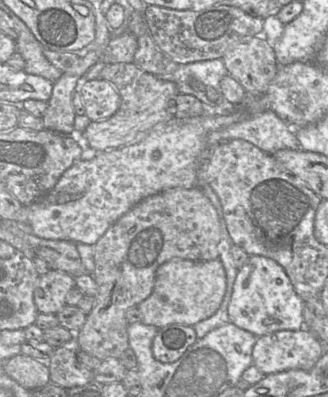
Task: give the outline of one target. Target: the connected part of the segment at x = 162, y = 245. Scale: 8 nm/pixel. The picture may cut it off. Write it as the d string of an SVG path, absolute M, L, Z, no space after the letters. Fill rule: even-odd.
M197 187L192 189L172 188L149 196L112 224L94 245L95 269L92 277L98 285L95 306L86 317L83 327L75 333L80 351L99 358L120 359L129 348L127 309L137 306L153 292L157 268L175 258L202 262L218 259L220 222L218 214L207 196Z

